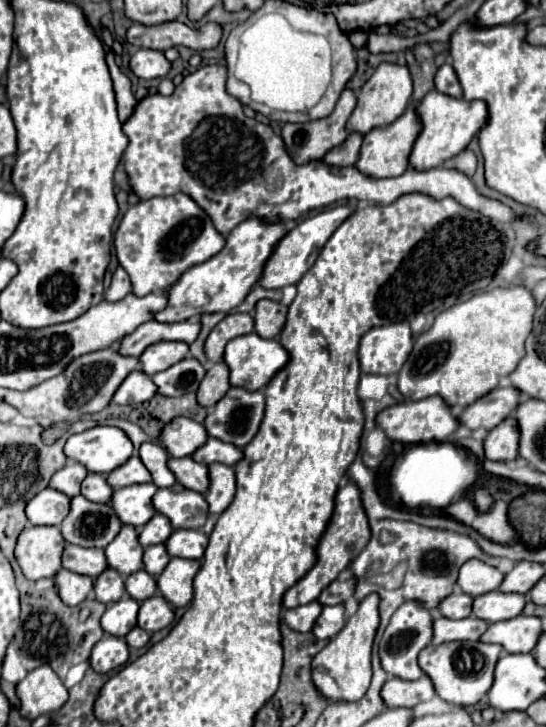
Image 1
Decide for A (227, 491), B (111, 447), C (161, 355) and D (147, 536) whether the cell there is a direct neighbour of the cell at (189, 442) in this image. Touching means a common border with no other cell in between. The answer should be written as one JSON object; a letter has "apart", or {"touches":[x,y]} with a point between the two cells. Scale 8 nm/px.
{"A":"apart","B":"apart","C":"apart","D":"apart"}

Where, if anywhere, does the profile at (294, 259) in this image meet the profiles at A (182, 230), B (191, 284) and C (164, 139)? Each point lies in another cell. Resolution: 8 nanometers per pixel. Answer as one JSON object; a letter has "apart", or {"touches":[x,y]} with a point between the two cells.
{"A":"apart","B":{"touches":[269,256]},"C":{"touches":[320,208]}}

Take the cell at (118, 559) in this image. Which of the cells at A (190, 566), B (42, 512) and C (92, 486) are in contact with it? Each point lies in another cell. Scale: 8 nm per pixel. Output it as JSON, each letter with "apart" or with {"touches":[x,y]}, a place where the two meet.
{"A":"apart","B":"apart","C":"apart"}

